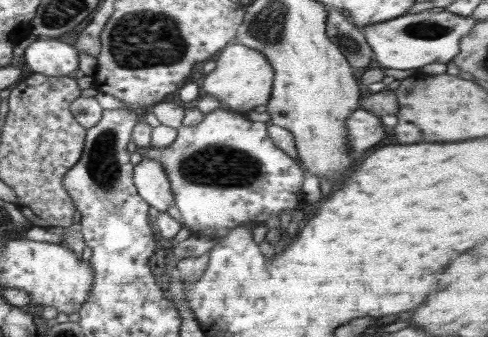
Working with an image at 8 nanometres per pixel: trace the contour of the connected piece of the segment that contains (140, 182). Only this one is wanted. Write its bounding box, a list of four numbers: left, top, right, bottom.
[133,159,174,212]

